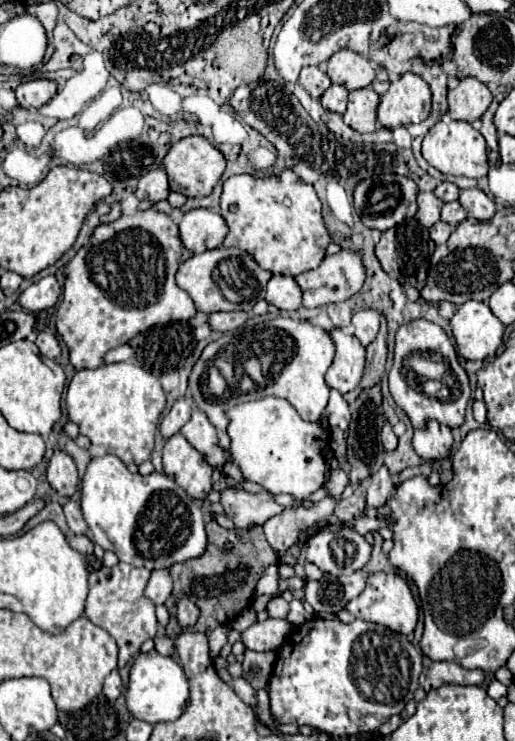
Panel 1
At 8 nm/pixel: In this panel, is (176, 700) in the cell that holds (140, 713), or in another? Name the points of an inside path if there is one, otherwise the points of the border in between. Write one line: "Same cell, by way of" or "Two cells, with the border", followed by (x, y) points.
Same cell, by way of (141, 703)

